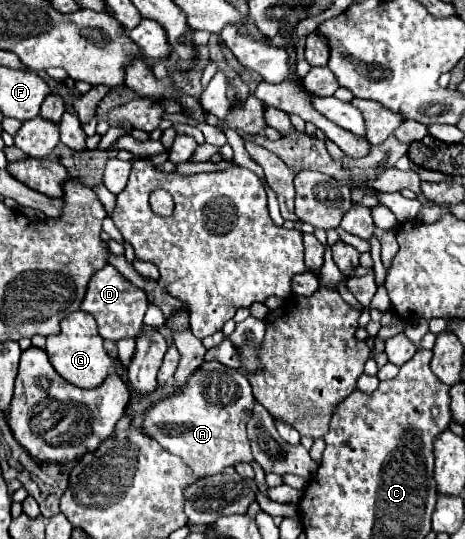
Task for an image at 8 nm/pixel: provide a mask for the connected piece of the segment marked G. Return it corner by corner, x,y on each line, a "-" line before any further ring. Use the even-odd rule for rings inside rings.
77,310
75,314
69,314
67,318
63,318
61,322
61,332
55,336
47,338
47,346
45,346
49,360
53,364
53,368
69,382
73,382
75,386
81,388
95,388
99,386
111,368
111,356
107,354
107,350
103,348
103,338
97,332
97,322
91,314
85,314
83,310

